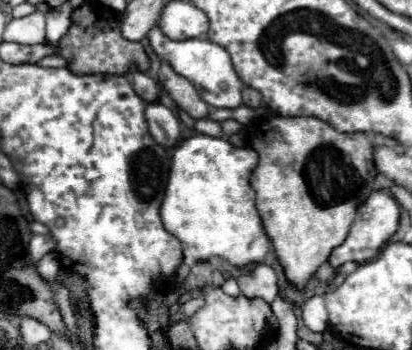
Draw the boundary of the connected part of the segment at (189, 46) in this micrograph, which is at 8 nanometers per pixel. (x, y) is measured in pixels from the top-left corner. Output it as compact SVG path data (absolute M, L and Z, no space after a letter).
M154 26L150 30L148 40L150 40L150 46L154 48L154 52L158 56L166 58L168 64L180 76L184 76L186 80L190 80L196 86L200 98L206 104L210 104L214 108L236 108L236 106L242 104L242 88L244 88L244 84L242 84L240 76L236 74L236 70L232 66L230 54L222 46L210 42L208 38L190 38L190 40L180 40L180 42L170 40L168 36L162 34L162 30L158 26Z

